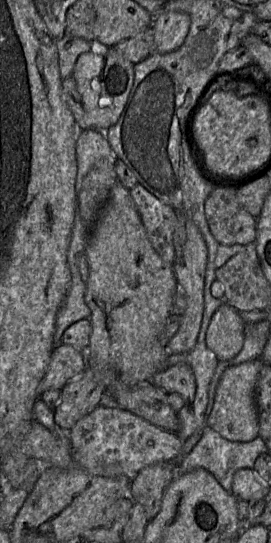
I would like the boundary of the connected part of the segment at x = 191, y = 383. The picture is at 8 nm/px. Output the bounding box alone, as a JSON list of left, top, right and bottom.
[151,363,195,404]

